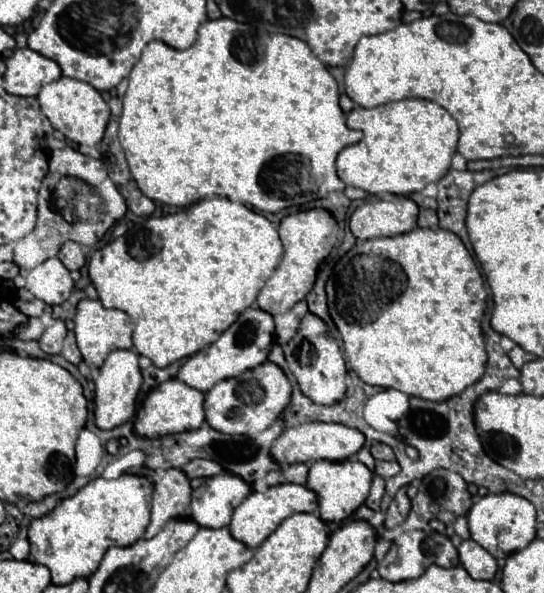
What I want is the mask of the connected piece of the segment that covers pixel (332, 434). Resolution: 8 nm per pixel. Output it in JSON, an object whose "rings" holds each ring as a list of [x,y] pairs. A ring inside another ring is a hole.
{"rings":[[[302,423],[286,429],[270,447],[270,457],[280,465],[310,463],[310,461],[344,461],[364,445],[364,435],[356,429],[338,423]]]}

